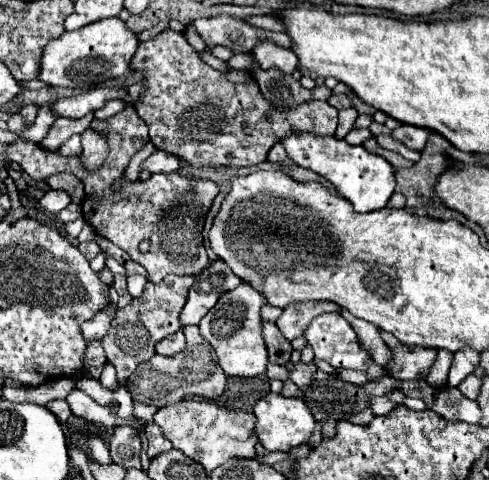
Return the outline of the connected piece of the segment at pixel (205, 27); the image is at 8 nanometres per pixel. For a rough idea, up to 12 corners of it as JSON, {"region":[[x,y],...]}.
{"region":[[232,16],[198,18],[194,28],[208,48],[222,44],[252,52],[258,38],[292,46],[286,32],[260,30]]}

